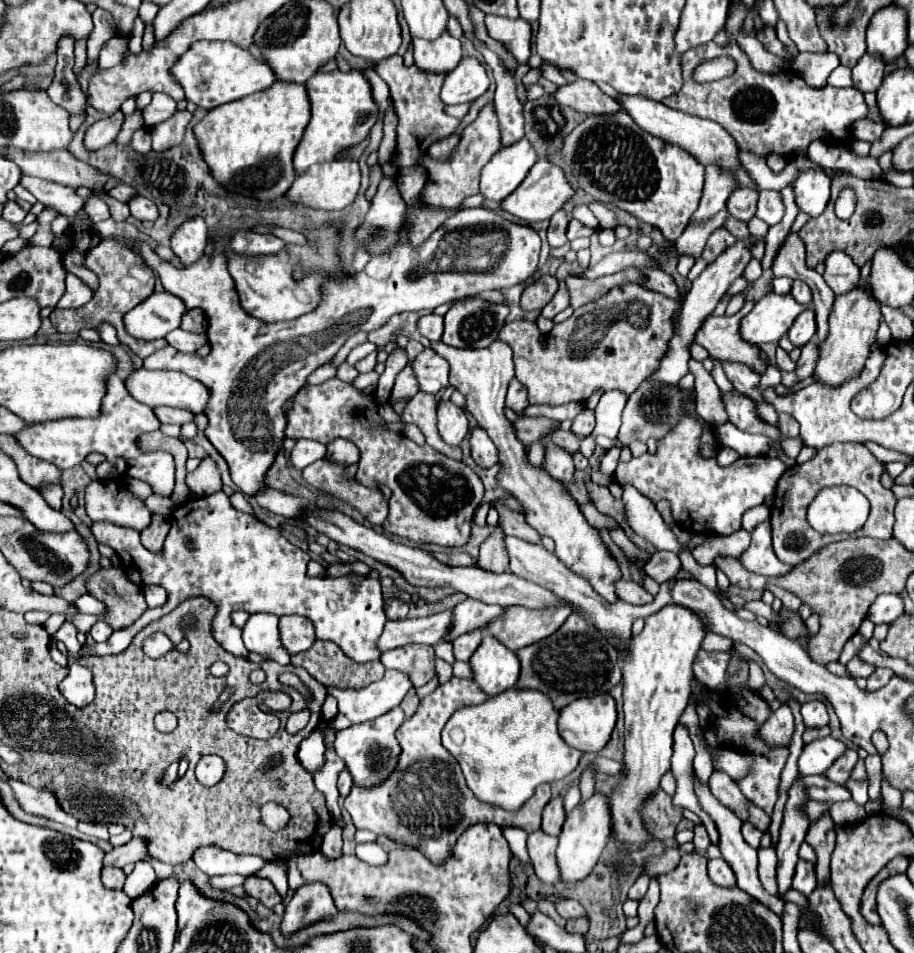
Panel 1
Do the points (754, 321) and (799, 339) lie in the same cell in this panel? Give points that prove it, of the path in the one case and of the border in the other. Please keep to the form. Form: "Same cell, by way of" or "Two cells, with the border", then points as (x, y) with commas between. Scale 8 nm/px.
Two cells, with the border (787, 336), (794, 321), (810, 307)

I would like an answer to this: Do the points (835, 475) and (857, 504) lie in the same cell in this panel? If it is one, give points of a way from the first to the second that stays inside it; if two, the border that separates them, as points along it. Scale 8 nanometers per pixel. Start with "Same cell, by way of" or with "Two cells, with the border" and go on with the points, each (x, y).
Two cells, with the border (809, 506), (822, 489), (842, 485), (858, 489), (869, 501), (869, 517), (861, 529), (850, 534)

